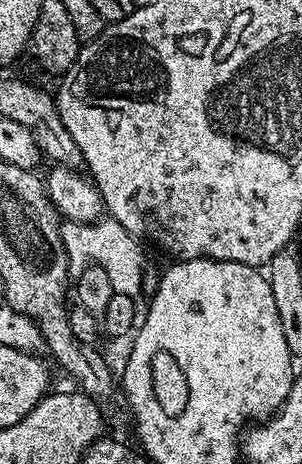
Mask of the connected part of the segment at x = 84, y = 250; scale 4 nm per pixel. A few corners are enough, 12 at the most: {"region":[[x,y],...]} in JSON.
{"region":[[112,217],[63,221],[69,271],[108,273],[115,294],[137,297],[143,245]]}

